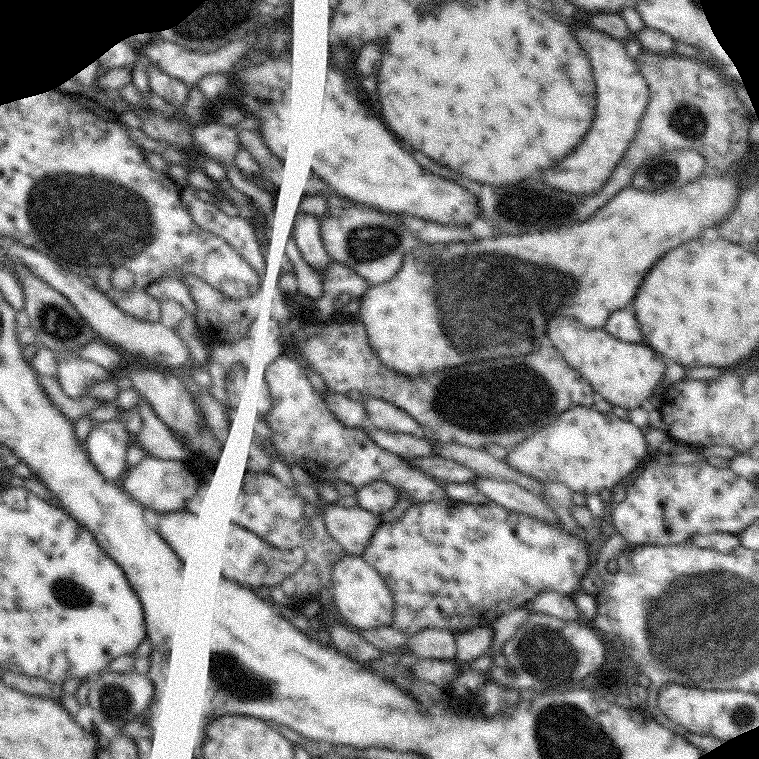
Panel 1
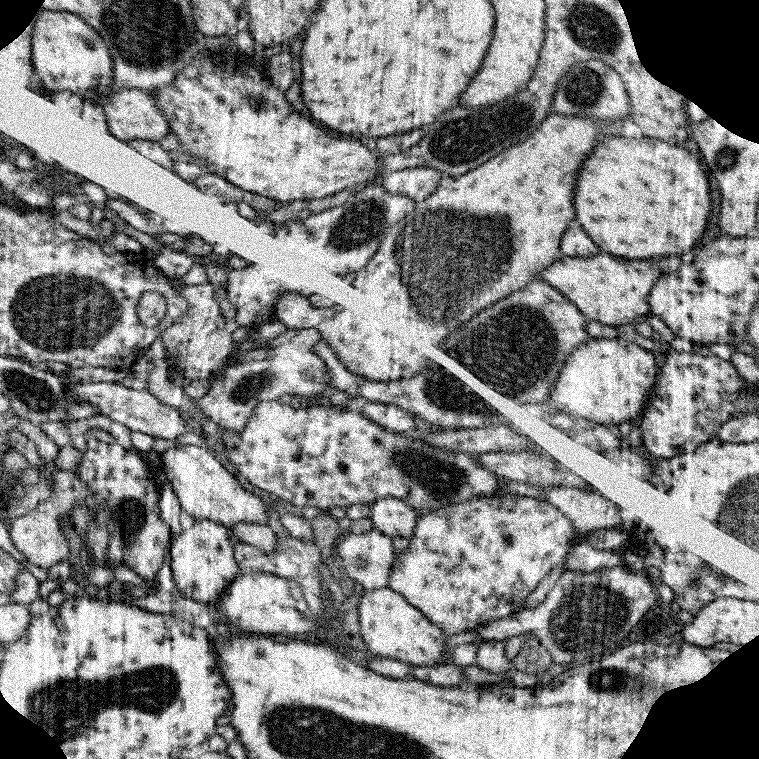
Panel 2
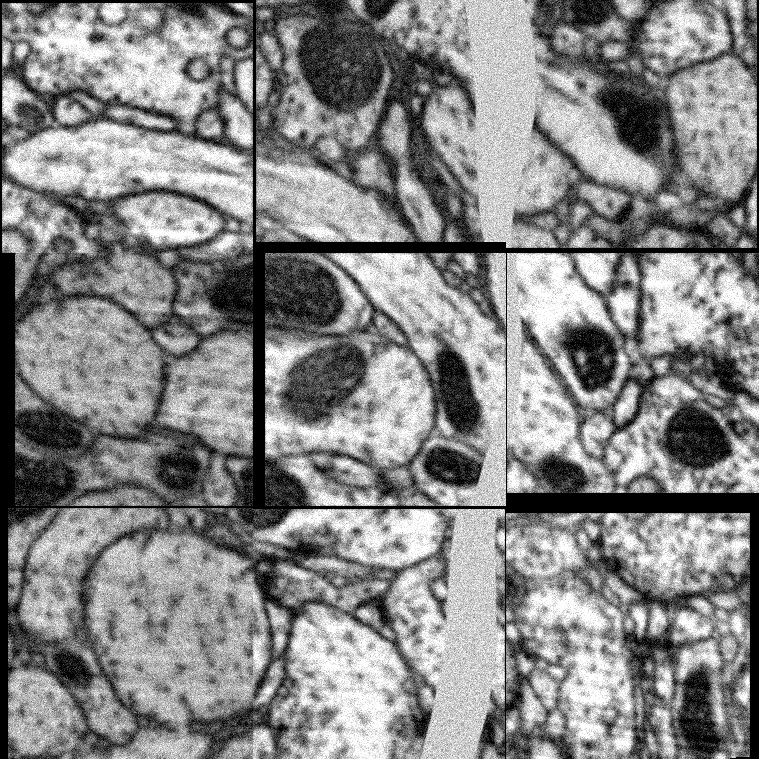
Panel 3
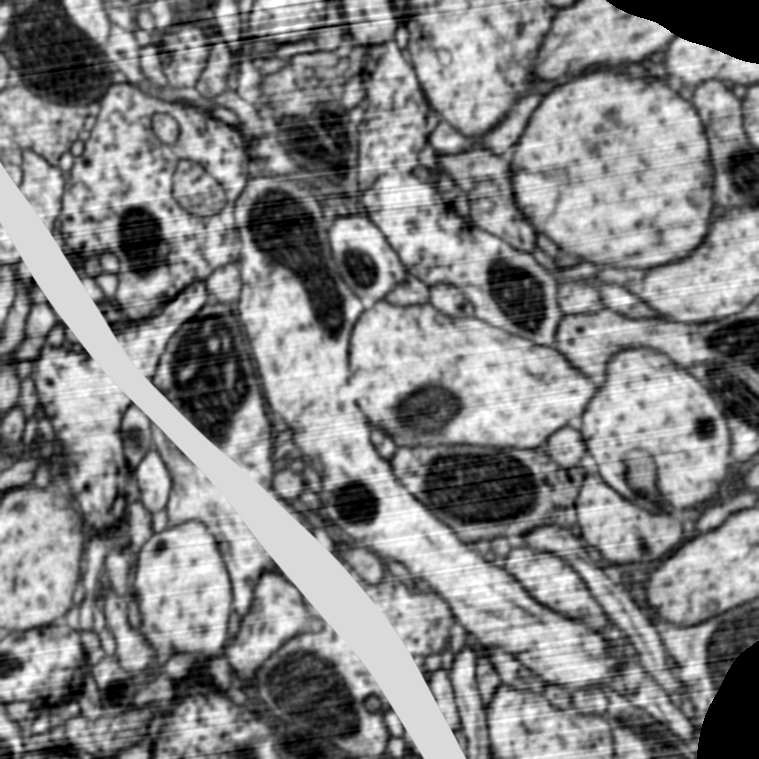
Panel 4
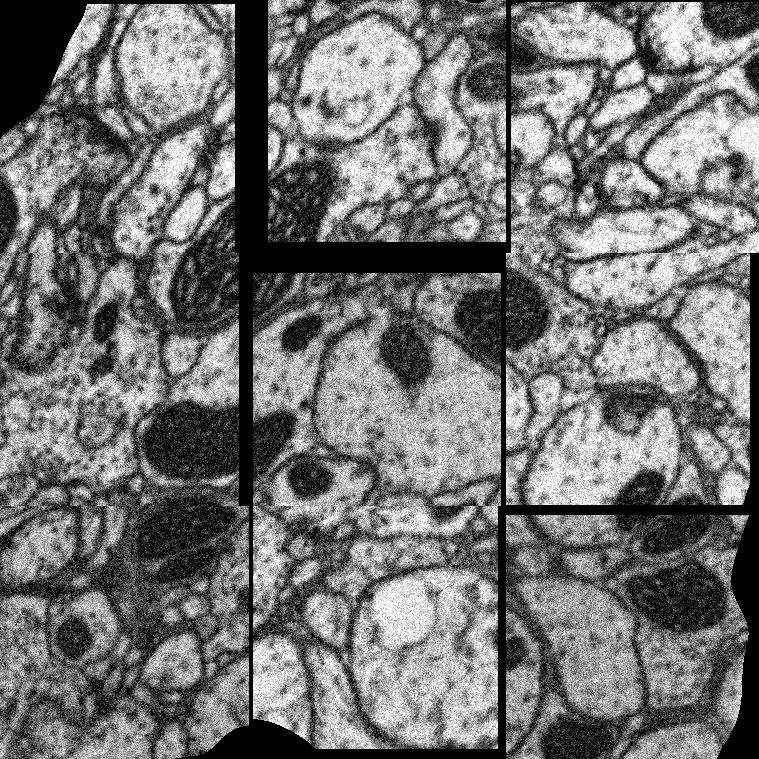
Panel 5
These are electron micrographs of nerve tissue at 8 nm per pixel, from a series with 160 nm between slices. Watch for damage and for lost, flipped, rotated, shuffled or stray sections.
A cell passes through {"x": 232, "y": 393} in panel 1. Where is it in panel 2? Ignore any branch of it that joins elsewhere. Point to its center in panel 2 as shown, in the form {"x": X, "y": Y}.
{"x": 236, "y": 388}

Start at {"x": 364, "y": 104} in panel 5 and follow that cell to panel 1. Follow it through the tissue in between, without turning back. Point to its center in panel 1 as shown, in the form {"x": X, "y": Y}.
{"x": 361, "y": 598}

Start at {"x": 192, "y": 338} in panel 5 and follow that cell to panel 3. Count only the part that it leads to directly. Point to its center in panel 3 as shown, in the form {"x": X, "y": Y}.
{"x": 600, "y": 426}

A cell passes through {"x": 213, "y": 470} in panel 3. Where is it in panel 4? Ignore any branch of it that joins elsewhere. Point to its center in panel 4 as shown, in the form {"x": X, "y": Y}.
{"x": 574, "y": 296}

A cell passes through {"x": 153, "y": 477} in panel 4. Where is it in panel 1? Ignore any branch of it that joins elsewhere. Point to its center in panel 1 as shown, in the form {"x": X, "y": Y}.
{"x": 239, "y": 554}

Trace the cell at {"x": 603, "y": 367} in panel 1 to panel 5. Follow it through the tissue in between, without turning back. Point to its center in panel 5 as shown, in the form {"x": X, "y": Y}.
{"x": 638, "y": 353}

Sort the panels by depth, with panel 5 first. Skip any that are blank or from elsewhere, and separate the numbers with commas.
5, 4, 3, 2, 1

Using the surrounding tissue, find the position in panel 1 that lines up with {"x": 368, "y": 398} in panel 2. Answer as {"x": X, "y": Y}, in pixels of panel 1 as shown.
{"x": 381, "y": 397}

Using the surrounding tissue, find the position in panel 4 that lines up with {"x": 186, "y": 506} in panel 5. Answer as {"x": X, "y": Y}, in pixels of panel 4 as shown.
{"x": 301, "y": 161}

